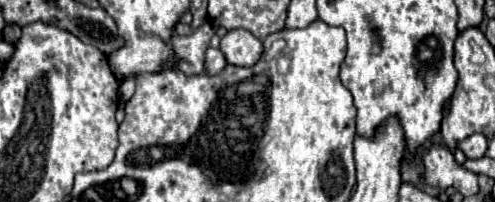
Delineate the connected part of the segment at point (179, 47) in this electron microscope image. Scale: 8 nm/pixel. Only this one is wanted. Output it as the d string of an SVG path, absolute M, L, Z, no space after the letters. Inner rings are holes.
M204 24L190 36L178 36L174 34L170 38L170 46L174 48L178 56L176 68L182 70L186 76L196 76L204 72L204 54L208 50L208 42L215 35L212 24Z

